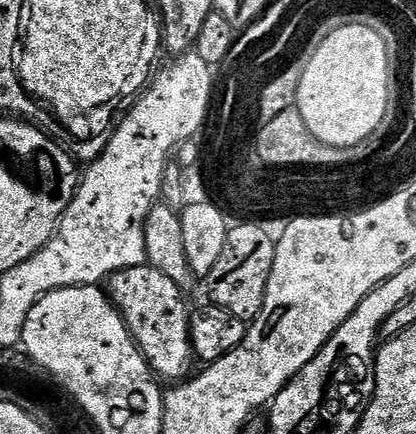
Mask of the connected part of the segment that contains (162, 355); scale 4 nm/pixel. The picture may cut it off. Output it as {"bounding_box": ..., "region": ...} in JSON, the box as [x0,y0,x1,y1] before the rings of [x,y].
{"bounding_box":[107,264,195,384],"region":[[[148,264],[135,268],[123,268],[107,279],[107,293],[118,312],[123,316],[131,336],[141,347],[141,354],[149,361],[150,370],[158,379],[164,380],[166,378],[166,383],[176,384],[188,379],[194,373],[195,355],[189,335],[191,310],[185,307],[186,295],[175,284],[175,280],[163,276],[163,272],[159,272],[154,266]]]}

